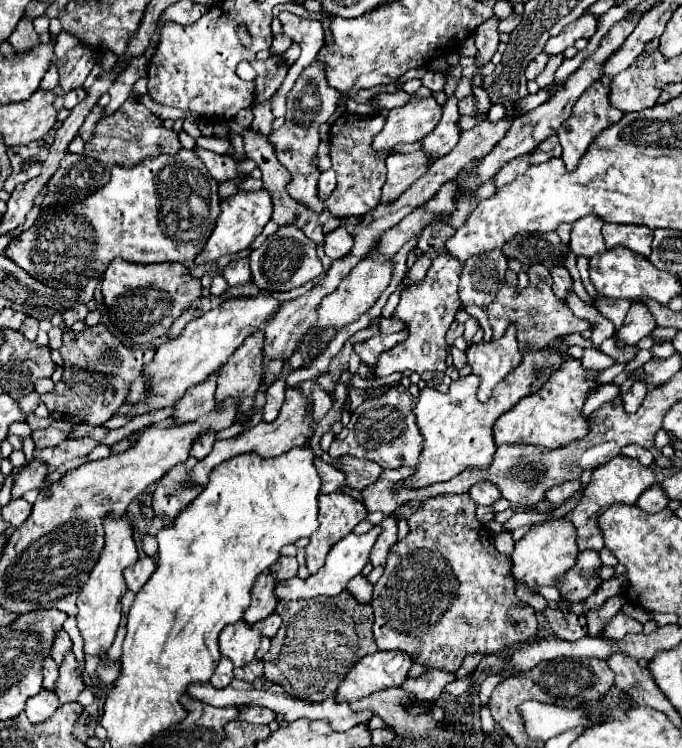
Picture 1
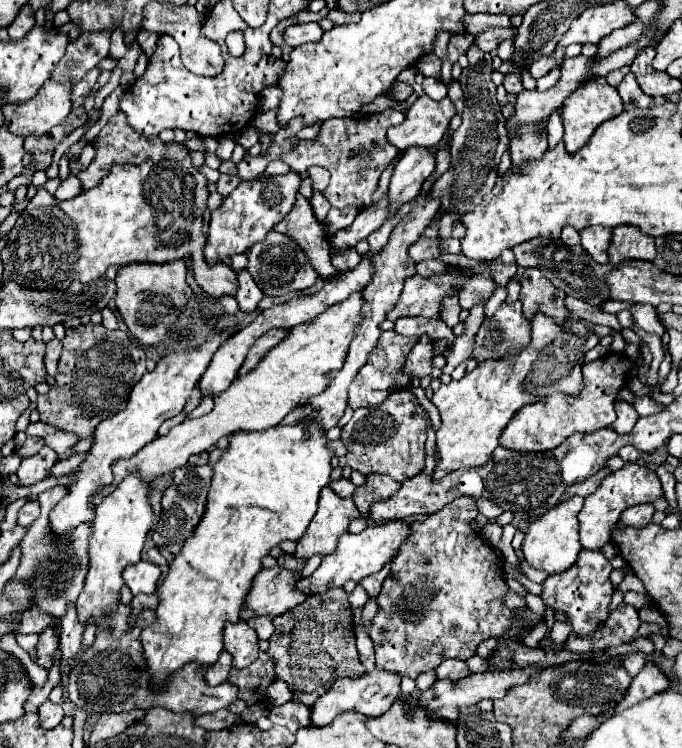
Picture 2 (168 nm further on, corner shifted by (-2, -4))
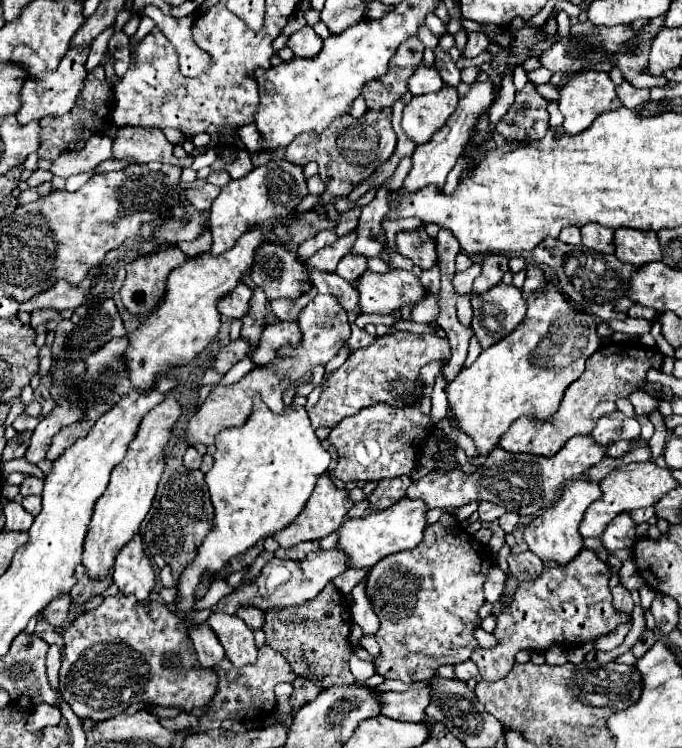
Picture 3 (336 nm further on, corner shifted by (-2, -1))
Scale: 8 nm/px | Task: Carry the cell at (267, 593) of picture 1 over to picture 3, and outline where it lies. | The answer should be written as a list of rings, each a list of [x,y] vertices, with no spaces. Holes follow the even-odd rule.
[[[333,547],[329,551],[325,549],[319,549],[315,553],[309,553],[305,559],[301,561],[281,561],[281,559],[273,559],[269,561],[261,575],[253,581],[253,583],[247,583],[247,585],[239,585],[235,589],[233,595],[229,597],[223,597],[217,607],[221,613],[229,613],[229,615],[235,615],[235,611],[243,605],[253,605],[253,607],[259,607],[263,611],[267,609],[273,609],[273,607],[291,607],[291,605],[299,605],[299,603],[305,603],[313,597],[317,597],[317,593],[331,581],[335,579],[337,575],[341,575],[343,571],[347,571],[349,565],[347,565],[347,559],[345,559],[345,553],[339,549],[339,547]]]

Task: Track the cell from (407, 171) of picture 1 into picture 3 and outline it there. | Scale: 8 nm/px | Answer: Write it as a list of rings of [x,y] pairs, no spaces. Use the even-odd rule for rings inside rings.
[[[351,231],[349,235],[345,237],[339,237],[335,243],[327,245],[325,249],[317,251],[307,263],[309,269],[317,269],[317,271],[325,271],[325,273],[335,273],[337,269],[337,263],[341,257],[345,257],[349,253],[349,245],[353,245],[353,237],[355,237],[355,231]]]

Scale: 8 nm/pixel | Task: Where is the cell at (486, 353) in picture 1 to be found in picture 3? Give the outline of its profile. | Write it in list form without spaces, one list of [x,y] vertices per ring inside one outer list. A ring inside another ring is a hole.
[[[503,281],[481,295],[471,293],[471,307],[471,329],[483,349],[509,335],[523,321],[527,311],[521,289],[505,285]]]

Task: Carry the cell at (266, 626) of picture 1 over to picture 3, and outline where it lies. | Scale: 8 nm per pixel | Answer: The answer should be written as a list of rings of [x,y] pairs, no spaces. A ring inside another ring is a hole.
[[[241,607],[235,613],[237,617],[241,617],[249,629],[261,629],[263,627],[263,611],[261,609],[253,609],[253,607]]]

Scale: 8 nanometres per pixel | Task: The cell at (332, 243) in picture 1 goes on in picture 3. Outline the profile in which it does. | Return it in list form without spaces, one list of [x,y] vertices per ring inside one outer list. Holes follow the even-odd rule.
[[[345,255],[337,267],[337,275],[341,275],[345,281],[355,281],[365,271],[367,271],[367,259],[363,255]]]

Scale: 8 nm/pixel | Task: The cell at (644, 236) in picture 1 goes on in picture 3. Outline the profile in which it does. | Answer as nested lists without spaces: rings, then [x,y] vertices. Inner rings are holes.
[[[617,229],[615,231],[617,259],[631,265],[647,265],[661,261],[659,239],[655,231],[637,231],[637,229]]]

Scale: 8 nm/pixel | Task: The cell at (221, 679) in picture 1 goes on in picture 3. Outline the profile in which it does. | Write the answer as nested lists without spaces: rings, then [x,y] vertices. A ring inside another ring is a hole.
[[[207,623],[195,625],[189,633],[189,639],[203,667],[213,667],[217,661],[225,659],[225,651],[221,649],[221,643],[217,641],[217,637],[213,637],[213,631],[209,629]]]

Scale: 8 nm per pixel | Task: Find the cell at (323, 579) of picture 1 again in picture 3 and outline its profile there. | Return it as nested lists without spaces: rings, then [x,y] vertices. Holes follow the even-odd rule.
[[[403,497],[385,511],[371,513],[371,515],[359,517],[359,519],[347,519],[339,529],[337,547],[347,553],[349,567],[371,569],[379,559],[387,557],[387,555],[405,551],[405,549],[413,549],[419,545],[419,541],[423,539],[423,529],[427,525],[427,519],[425,519],[427,511],[429,511],[429,507],[423,501]]]

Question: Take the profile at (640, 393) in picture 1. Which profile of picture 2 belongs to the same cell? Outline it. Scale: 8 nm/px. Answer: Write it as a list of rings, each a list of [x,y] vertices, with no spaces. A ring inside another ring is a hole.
[[[617,400],[615,402],[615,412],[617,412],[617,420],[615,420],[615,424],[611,424],[611,428],[619,430],[621,434],[631,432],[633,426],[635,426],[635,422],[637,422],[637,418],[639,418],[635,406],[629,404],[629,402],[625,402],[625,400]]]

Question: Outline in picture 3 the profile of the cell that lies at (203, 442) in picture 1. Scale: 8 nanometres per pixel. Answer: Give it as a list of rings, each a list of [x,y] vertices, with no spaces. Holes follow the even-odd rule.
[[[189,447],[187,453],[185,453],[185,457],[183,457],[183,465],[187,469],[199,469],[201,467],[201,461],[203,461],[203,457],[197,453],[197,449],[195,447]]]

